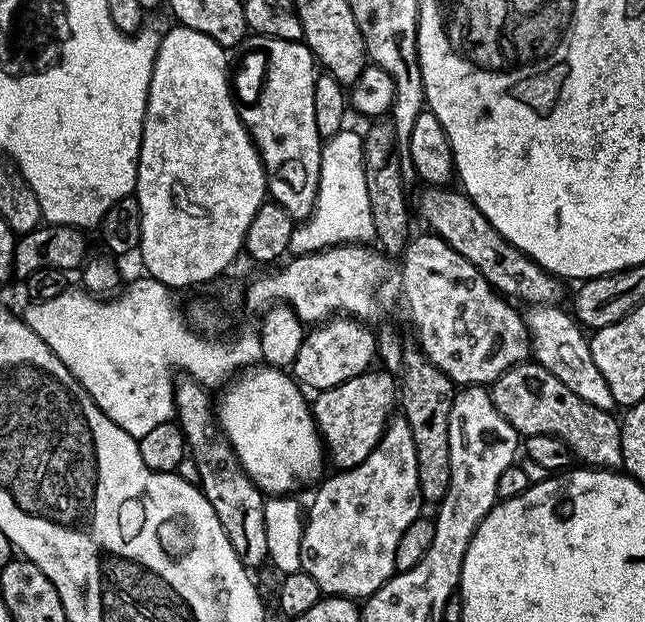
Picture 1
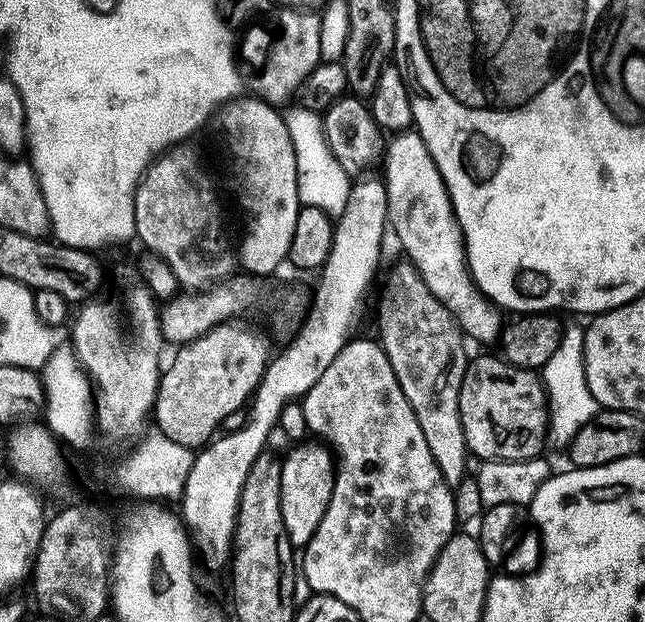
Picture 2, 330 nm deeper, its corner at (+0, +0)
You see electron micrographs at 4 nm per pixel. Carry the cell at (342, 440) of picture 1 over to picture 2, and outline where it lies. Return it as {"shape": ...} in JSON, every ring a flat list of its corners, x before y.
{"shape":[[297,443,295,445,297,448,288,457,285,455,282,460,282,490,280,491,282,518,288,531,288,541,296,550,302,550,310,542,310,538,314,538,330,506,330,498,336,485,337,465,334,463,333,453,320,444,306,443]]}

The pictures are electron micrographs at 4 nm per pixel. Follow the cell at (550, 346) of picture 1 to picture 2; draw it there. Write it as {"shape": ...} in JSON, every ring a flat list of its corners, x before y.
{"shape":[[409,130,393,135,386,144,386,165,388,164,388,220,390,228,396,231,407,259,420,273,426,286,450,310,456,324,465,337,488,344,499,337,501,309,481,292,468,270,468,253,464,247,464,231,456,220,452,200,444,185,442,174,420,137,420,133]]}

